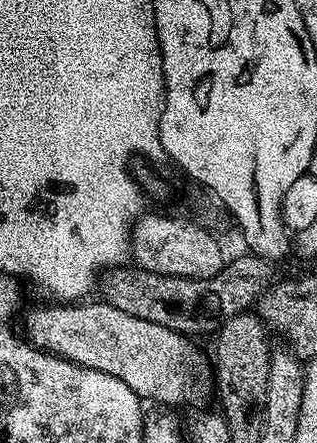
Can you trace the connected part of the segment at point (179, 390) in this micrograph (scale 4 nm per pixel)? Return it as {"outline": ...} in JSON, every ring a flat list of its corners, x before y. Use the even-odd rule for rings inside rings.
{"outline":[[83,301,78,305,51,305,55,307,35,307,23,319,23,331,28,343,47,351,51,355,59,355,89,369,97,369,101,373,109,373,113,377,123,379,133,393,139,395,140,400,156,399,159,403,185,403,192,395,199,399,206,393,203,379,195,375,195,367,203,359,199,351,190,343,192,341,186,334,171,331,161,325,151,324,141,320,124,310,115,309,113,305,97,301]]}

